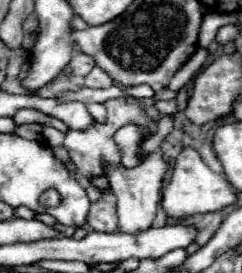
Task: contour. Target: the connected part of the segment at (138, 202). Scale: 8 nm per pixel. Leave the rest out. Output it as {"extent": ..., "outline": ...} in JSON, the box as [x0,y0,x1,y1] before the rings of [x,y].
{"extent":[101,150,169,234],"outline":[[[161,150],[151,152],[145,158],[145,162],[139,164],[137,168],[133,168],[133,170],[127,170],[127,168],[123,168],[119,164],[109,164],[109,162],[103,162],[101,168],[103,168],[103,174],[105,174],[113,194],[117,196],[119,232],[137,234],[141,230],[151,228],[151,222],[155,218],[157,206],[159,206],[159,200],[161,200],[161,182],[163,182],[163,176],[165,176],[167,168],[169,168],[169,164],[163,162]]]}

